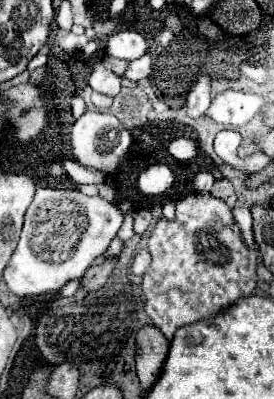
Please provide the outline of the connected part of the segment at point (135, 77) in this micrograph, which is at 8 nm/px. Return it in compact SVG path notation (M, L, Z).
M148 55L132 61L132 63L128 65L126 73L124 73L124 77L130 79L130 81L140 81L140 79L144 79L144 77L148 77L148 75L150 75L150 57L148 57Z

